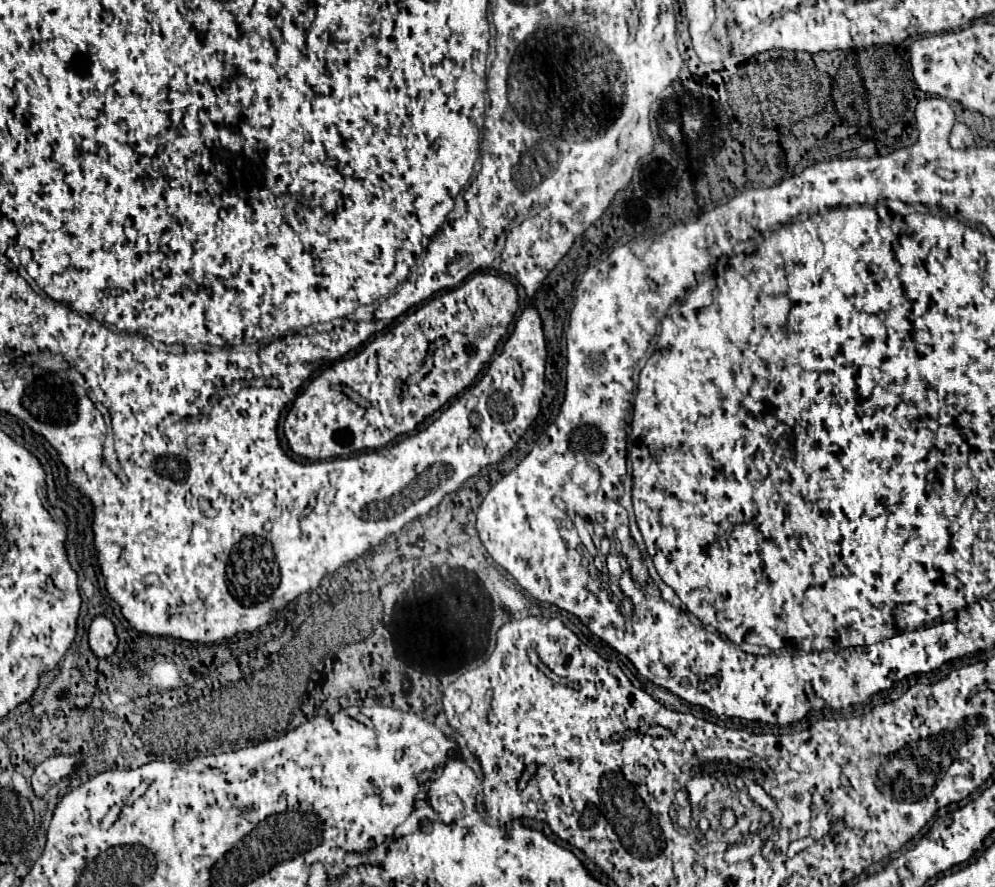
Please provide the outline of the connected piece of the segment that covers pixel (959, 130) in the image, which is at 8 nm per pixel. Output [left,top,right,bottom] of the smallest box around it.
[949,124,973,148]

